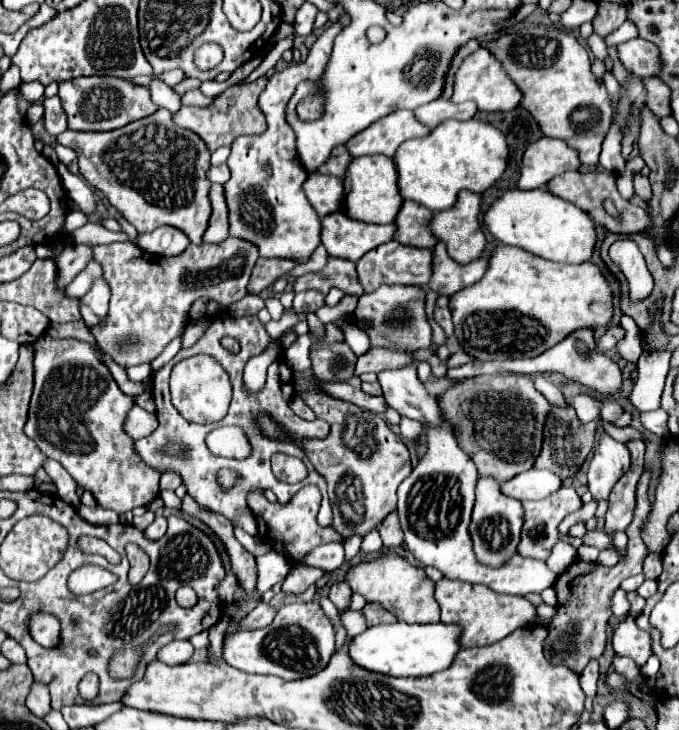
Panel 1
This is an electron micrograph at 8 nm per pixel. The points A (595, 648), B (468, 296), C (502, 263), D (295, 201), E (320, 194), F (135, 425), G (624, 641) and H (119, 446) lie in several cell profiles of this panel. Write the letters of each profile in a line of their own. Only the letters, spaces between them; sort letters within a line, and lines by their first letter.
A
B C
D
E
F
G
H

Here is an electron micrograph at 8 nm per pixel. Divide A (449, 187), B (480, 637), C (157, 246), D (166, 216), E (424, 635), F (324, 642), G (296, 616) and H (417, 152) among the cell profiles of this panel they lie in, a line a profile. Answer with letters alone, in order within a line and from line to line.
A H
B
C
D
E
F G

